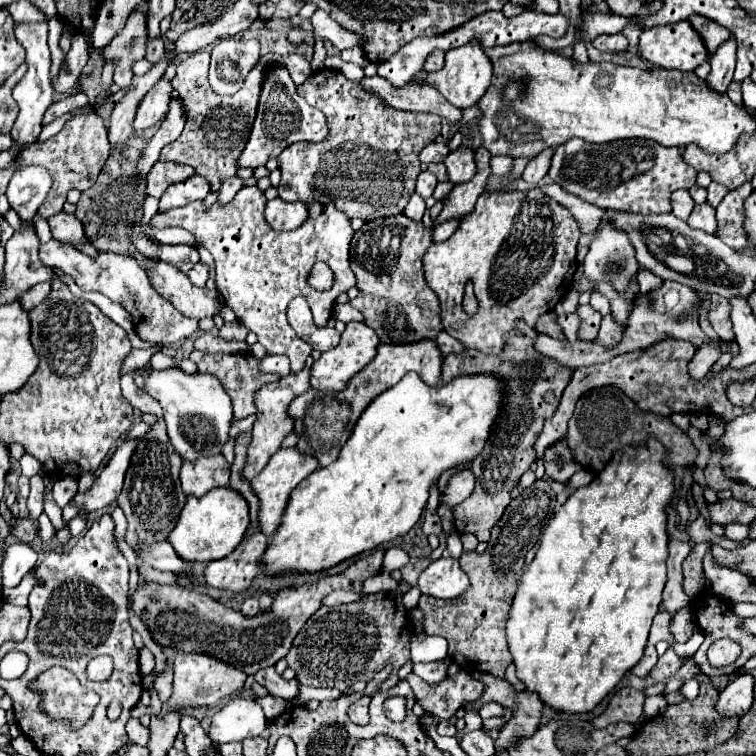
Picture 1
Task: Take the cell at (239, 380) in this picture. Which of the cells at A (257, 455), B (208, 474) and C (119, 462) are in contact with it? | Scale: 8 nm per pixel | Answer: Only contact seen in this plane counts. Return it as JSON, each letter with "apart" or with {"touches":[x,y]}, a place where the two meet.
{"A":{"touches":[258,389]},"B":"apart","C":"apart"}

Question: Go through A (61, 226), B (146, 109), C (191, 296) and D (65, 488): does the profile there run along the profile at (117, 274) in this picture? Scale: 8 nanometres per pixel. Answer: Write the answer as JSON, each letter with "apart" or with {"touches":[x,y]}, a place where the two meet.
{"A":{"touches":[63,241]},"B":"apart","C":{"touches":[164,297]},"D":"apart"}

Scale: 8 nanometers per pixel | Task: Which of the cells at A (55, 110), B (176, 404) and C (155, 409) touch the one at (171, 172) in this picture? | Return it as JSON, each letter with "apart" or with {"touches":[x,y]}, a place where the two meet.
{"A":"apart","B":"apart","C":"apart"}

